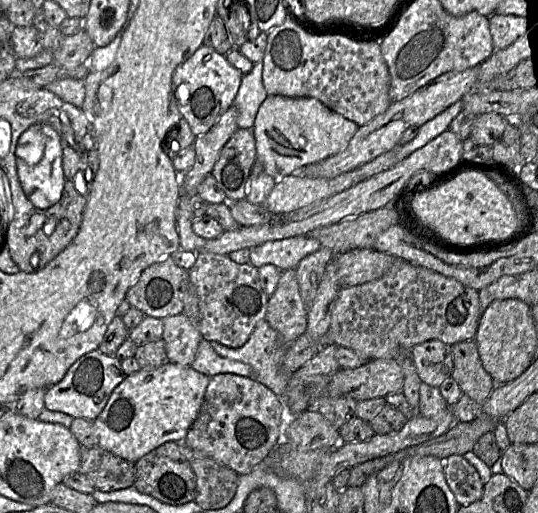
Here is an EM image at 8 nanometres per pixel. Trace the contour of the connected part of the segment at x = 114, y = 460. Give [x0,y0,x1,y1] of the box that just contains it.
[79,446,135,492]

